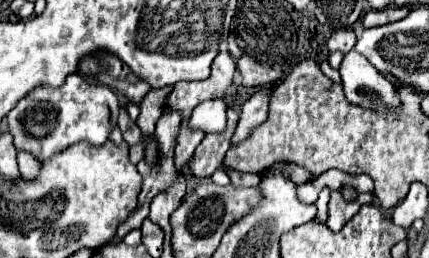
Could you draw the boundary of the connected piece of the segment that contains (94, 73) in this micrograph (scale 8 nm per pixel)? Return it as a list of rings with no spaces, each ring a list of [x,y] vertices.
[[[95,54],[87,56],[79,62],[79,74],[89,82],[101,82],[115,92],[127,96],[131,102],[141,102],[151,90],[147,82],[127,72],[125,66],[111,54]]]

